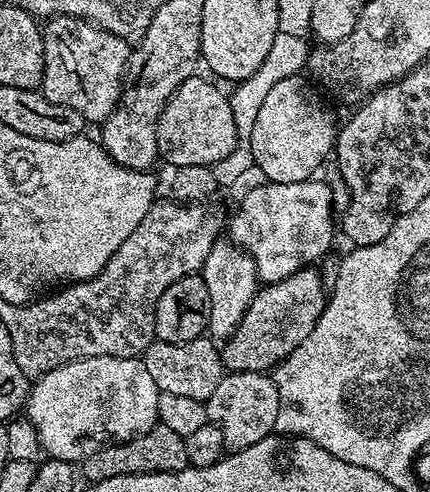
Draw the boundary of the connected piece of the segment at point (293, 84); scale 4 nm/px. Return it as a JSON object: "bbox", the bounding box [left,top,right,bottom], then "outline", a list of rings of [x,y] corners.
{"bbox":[250,75,338,184],"outline":[[[298,75],[280,80],[268,92],[256,116],[250,147],[255,167],[260,168],[267,181],[282,184],[309,181],[316,168],[335,149],[338,120],[322,100],[319,89],[305,78]]]}

